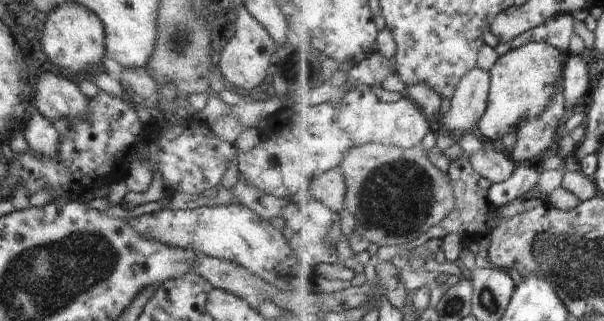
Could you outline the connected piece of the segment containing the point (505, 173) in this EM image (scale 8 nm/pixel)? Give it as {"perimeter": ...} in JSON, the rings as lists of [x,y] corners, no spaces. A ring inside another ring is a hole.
{"perimeter":[[[484,148],[482,152],[474,153],[471,161],[475,169],[493,183],[510,180],[519,166],[512,156],[496,150],[496,148]]]}

